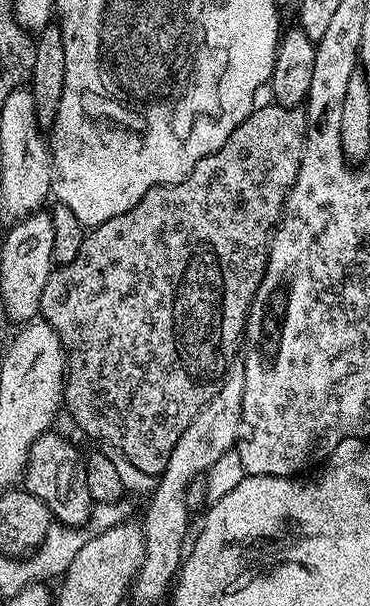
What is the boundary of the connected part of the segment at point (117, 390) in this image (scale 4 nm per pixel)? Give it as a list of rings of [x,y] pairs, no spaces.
[[[259,106],[251,111],[250,116],[230,134],[228,141],[216,149],[208,157],[204,157],[178,183],[164,183],[148,189],[144,197],[132,209],[104,221],[99,227],[87,234],[84,245],[80,245],[80,253],[71,263],[55,266],[44,284],[44,294],[40,297],[41,318],[52,328],[62,341],[66,350],[66,393],[64,411],[74,418],[74,423],[86,435],[115,447],[136,470],[142,475],[157,477],[168,465],[168,457],[172,457],[172,449],[176,449],[176,441],[180,441],[180,433],[188,429],[192,417],[200,413],[200,409],[208,401],[212,401],[220,380],[230,370],[236,359],[234,346],[239,346],[246,330],[246,315],[250,312],[252,297],[256,297],[256,289],[260,289],[260,281],[266,272],[266,258],[270,252],[270,236],[282,218],[282,209],[290,196],[290,187],[296,181],[296,173],[300,173],[300,161],[306,148],[306,112],[301,106],[279,107]]]

